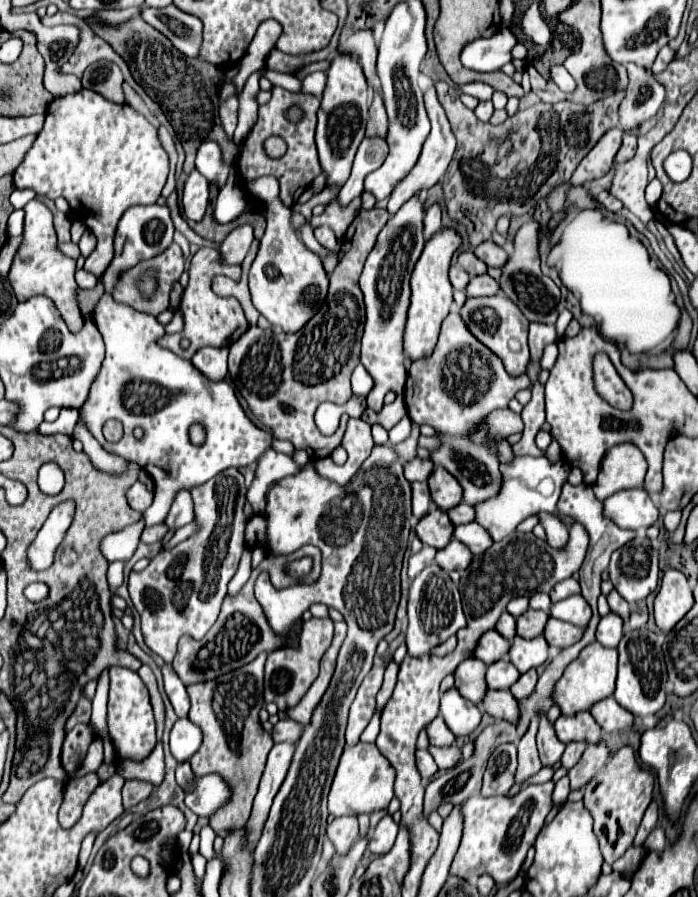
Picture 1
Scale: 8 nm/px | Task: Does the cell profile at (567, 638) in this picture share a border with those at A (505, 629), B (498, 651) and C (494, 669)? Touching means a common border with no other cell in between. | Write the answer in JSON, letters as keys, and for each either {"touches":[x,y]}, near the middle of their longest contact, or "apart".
{"A":"apart","B":"apart","C":"apart"}

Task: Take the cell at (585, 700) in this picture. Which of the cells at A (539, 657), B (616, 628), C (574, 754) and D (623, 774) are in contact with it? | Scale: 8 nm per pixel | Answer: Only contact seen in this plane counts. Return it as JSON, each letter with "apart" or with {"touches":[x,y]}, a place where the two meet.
{"A":"apart","B":{"touches":[604,645]},"C":"apart","D":"apart"}

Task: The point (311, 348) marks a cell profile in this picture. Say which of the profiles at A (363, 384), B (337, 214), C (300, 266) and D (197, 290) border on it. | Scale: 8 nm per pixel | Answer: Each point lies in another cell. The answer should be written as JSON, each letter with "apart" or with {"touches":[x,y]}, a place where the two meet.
{"A":{"touches":[350,377]},"B":{"touches":[350,223]},"C":{"touches":[316,311]},"D":{"touches":[238,338]}}

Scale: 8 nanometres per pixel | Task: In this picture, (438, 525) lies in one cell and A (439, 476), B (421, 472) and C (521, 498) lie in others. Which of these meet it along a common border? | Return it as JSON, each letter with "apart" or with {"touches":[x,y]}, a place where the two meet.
{"A":{"touches":[438,507]},"B":"apart","C":"apart"}

